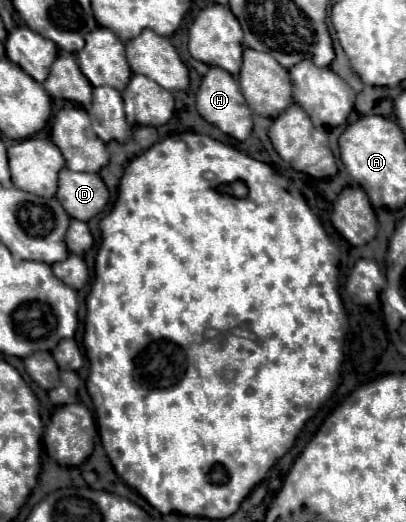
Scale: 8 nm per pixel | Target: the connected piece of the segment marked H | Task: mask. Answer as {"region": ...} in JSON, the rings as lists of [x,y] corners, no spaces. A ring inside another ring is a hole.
{"region":[[[210,66],[208,74],[202,78],[202,84],[196,94],[196,110],[206,122],[210,122],[212,126],[220,128],[224,134],[236,140],[246,140],[252,132],[252,112],[244,102],[238,82],[232,78],[232,74],[218,66]]]}

